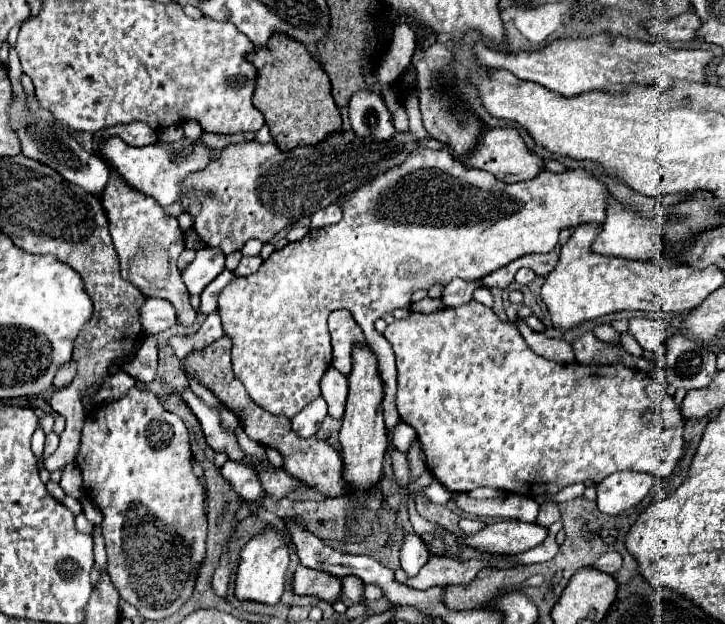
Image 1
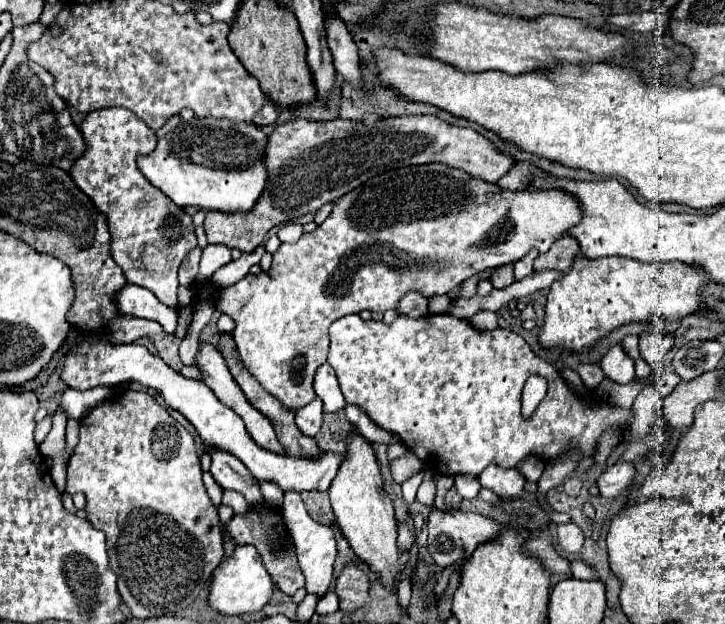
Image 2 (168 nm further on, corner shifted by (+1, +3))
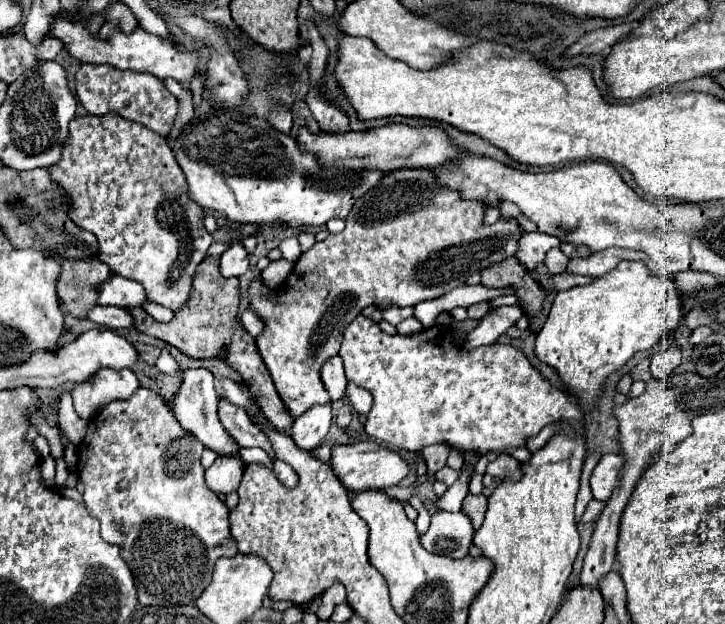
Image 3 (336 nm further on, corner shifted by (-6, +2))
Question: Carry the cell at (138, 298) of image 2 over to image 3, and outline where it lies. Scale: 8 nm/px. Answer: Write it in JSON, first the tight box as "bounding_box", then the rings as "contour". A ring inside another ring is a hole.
{"bounding_box":[98,275,146,307],"contour":[[[110,275],[104,283],[98,285],[98,305],[116,305],[116,307],[138,307],[146,301],[146,291],[140,283],[126,279],[122,275]]]}

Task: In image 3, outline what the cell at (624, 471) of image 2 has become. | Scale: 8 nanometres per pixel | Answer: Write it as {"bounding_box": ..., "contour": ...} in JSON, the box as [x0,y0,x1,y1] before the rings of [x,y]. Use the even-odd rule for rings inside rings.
{"bounding_box":[590,455,624,501],"contour":[[[602,455],[598,465],[592,471],[590,477],[590,489],[592,489],[592,499],[596,501],[608,501],[612,495],[612,489],[618,485],[618,473],[620,467],[624,465],[622,455]]]}

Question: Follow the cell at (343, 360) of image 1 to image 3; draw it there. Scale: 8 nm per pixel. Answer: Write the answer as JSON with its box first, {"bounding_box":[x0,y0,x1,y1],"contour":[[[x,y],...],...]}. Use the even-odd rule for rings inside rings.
{"bounding_box":[340,315,582,453],"contour":[[[358,315],[344,331],[340,347],[346,377],[358,387],[374,395],[374,405],[366,415],[364,429],[380,443],[404,451],[422,451],[434,443],[450,443],[460,451],[504,453],[508,447],[522,447],[528,437],[534,437],[542,427],[566,419],[582,419],[582,411],[568,393],[552,387],[512,345],[484,345],[474,351],[464,351],[456,345],[450,327],[432,327],[414,335],[386,335],[378,323]]]}

